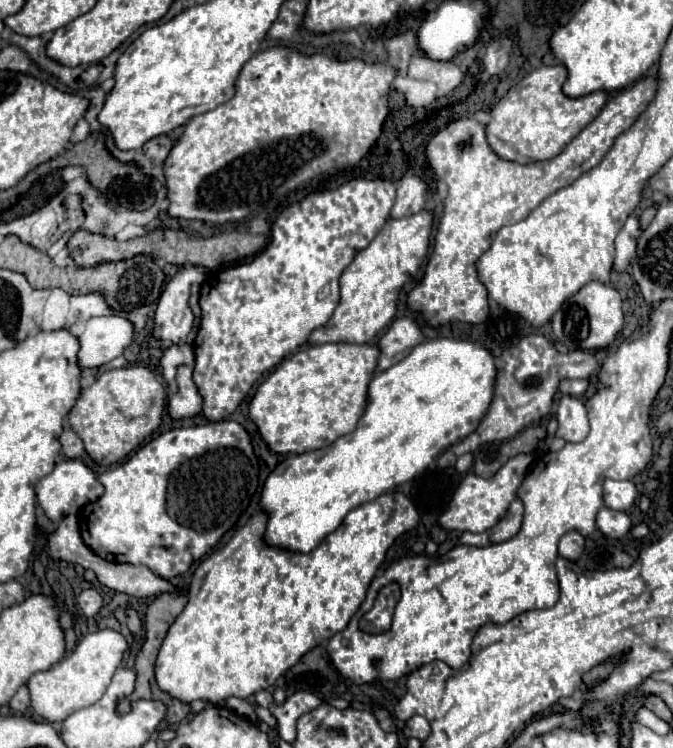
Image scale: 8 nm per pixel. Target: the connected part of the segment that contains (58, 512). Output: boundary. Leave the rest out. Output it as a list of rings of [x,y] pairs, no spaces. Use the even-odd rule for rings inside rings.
[[[60,460],[54,470],[40,478],[38,484],[36,484],[36,498],[38,498],[38,504],[42,506],[42,510],[46,512],[46,516],[50,520],[62,520],[66,514],[70,512],[78,512],[82,506],[86,506],[88,502],[94,502],[102,496],[104,492],[104,486],[96,480],[94,472],[80,460]]]

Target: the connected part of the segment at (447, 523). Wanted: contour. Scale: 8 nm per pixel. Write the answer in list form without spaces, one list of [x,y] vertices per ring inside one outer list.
[[[518,454],[510,458],[492,478],[480,478],[476,474],[466,474],[466,478],[460,482],[460,486],[456,488],[452,496],[450,508],[440,516],[440,524],[448,530],[460,530],[460,532],[464,530],[486,532],[488,528],[492,528],[506,514],[510,502],[516,498],[516,492],[522,480],[526,478],[532,460],[534,460],[532,454]]]

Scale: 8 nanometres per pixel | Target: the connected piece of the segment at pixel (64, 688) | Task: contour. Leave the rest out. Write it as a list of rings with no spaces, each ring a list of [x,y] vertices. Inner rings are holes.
[[[110,628],[86,634],[70,656],[62,658],[50,670],[38,672],[28,680],[26,686],[30,688],[30,704],[34,712],[52,724],[66,720],[66,716],[70,716],[78,708],[86,708],[98,702],[106,692],[116,668],[120,666],[126,648],[128,644],[124,636]]]

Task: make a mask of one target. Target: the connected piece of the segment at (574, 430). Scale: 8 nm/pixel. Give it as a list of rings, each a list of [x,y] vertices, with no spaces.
[[[562,396],[558,404],[558,430],[556,436],[564,438],[566,442],[582,442],[588,434],[588,416],[586,408],[580,398],[574,396]]]

